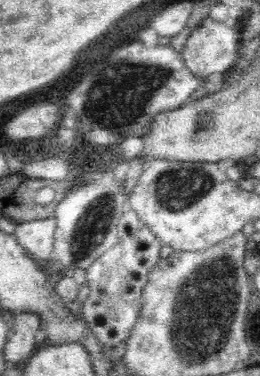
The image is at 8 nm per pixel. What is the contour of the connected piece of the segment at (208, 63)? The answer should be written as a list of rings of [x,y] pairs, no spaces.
[[[208,16],[192,30],[182,49],[182,56],[189,72],[205,81],[207,77],[214,73],[225,76],[231,74],[240,63],[241,47],[239,32],[233,30],[231,26],[227,26],[226,22],[215,21],[211,16]]]

